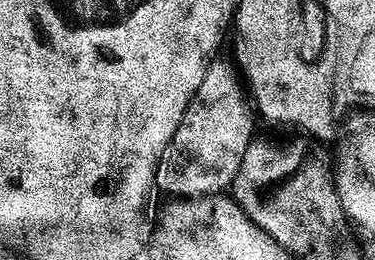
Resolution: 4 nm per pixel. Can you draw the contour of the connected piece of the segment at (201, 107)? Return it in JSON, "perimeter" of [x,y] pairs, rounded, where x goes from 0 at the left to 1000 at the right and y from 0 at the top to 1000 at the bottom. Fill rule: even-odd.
{"perimeter":[[[613,223],[563,231],[544,285],[544,315],[533,315],[533,346],[523,346],[512,392],[501,392],[501,423],[491,423],[491,454],[480,454],[480,485],[469,485],[469,515],[459,515],[459,546],[448,546],[432,619],[421,631],[411,673],[419,735],[445,738],[445,758],[453,762],[493,762],[581,746],[611,727],[640,654],[640,608],[651,608],[651,577],[661,577],[667,542],[680,535],[677,446],[683,450],[680,419],[661,381],[648,296],[627,235]]]}

